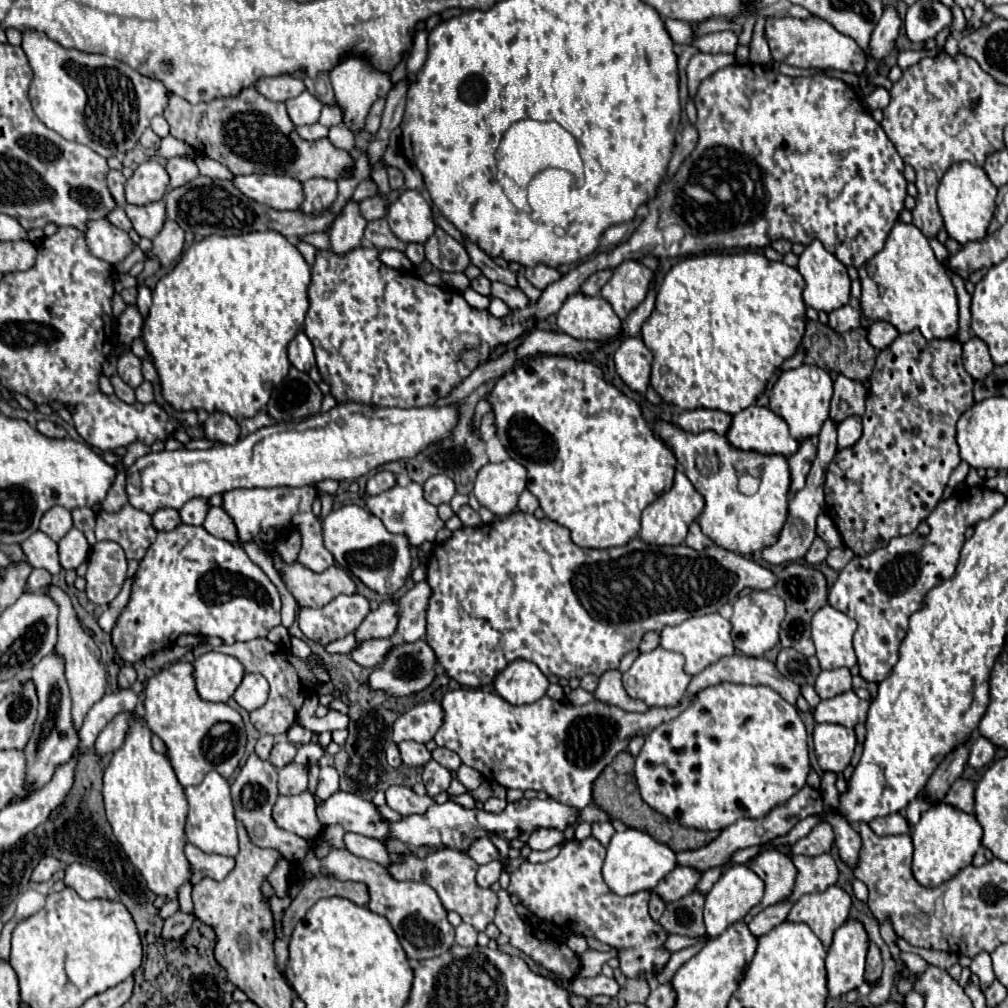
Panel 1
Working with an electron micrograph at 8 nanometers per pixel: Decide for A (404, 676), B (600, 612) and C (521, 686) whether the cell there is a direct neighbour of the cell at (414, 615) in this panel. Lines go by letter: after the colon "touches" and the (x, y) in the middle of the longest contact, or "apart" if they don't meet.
A: touches (411, 643)
B: touches (426, 607)
C: apart

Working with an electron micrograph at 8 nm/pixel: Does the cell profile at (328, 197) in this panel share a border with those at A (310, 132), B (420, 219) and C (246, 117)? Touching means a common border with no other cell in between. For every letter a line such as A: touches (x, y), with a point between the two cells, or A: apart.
A: apart
B: apart
C: touches (319, 177)

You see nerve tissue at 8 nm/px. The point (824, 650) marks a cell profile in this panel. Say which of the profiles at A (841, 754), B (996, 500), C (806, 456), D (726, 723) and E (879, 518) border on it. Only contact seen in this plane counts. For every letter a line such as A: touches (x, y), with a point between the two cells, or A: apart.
A: apart
B: touches (855, 630)
C: apart
D: apart
E: apart

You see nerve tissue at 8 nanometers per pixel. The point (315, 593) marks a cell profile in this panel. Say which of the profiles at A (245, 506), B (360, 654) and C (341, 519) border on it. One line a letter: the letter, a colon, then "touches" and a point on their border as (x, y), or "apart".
A: touches (311, 570)
B: apart
C: touches (343, 569)

